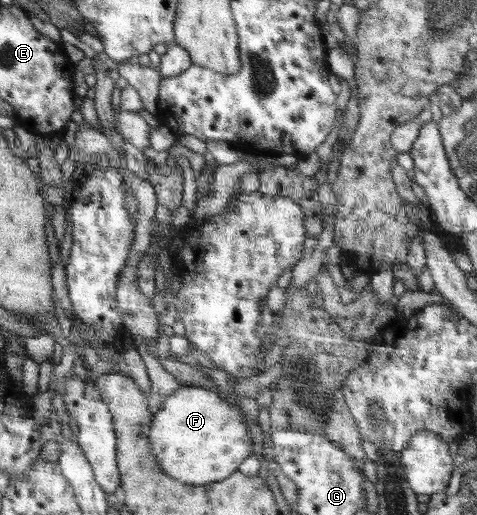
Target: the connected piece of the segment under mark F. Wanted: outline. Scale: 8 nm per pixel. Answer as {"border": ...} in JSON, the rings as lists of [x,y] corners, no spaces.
{"border":[[[181,386],[163,400],[161,409],[152,415],[148,437],[161,469],[181,483],[203,485],[225,480],[251,455],[251,437],[239,411],[227,398],[201,386]]]}

